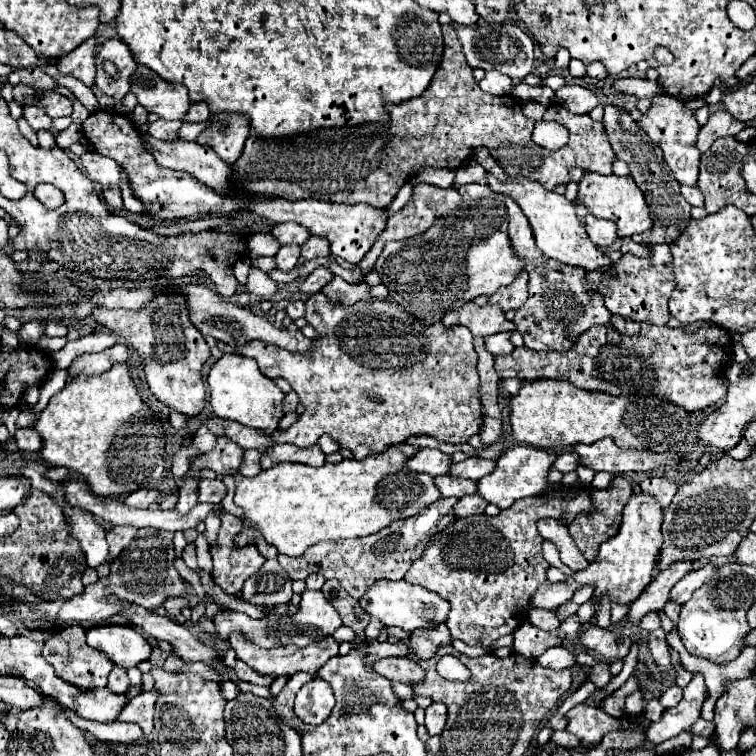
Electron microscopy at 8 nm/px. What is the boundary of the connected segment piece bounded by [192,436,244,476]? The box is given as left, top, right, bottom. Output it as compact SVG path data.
M220 436L212 452L202 454L192 460L192 470L200 472L202 468L208 468L208 470L214 470L216 474L222 474L222 476L236 474L242 464L242 456L244 456L244 450L240 446L236 446L226 436Z

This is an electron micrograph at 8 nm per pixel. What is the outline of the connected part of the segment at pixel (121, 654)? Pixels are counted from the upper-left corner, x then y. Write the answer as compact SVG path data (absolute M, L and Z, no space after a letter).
M122 624L90 628L88 646L104 652L114 664L122 668L132 668L148 660L148 656L152 654L152 648L146 642L146 638L138 634L134 628Z

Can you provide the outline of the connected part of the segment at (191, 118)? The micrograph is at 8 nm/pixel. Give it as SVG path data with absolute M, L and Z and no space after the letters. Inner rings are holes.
M198 102L198 104L192 104L190 106L190 112L186 114L184 122L202 122L210 116L210 110L208 110L208 104L204 102Z

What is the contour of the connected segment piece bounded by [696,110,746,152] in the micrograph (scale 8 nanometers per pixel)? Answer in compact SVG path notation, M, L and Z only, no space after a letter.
M718 110L714 112L708 122L700 128L700 134L698 134L698 150L700 152L706 152L714 140L718 138L724 138L724 136L736 136L740 130L744 130L746 124L744 122L738 122L734 116L730 116L726 110Z

